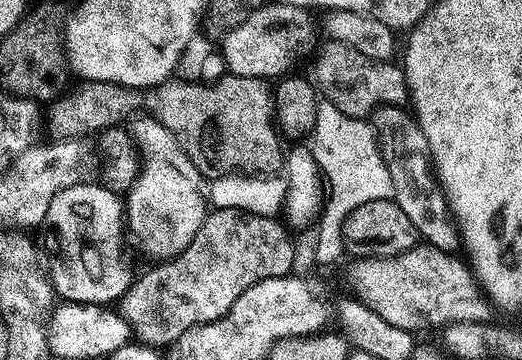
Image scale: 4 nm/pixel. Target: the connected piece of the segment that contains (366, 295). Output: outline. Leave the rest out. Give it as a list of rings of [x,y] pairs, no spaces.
[[[419,249],[396,251],[390,255],[374,255],[355,261],[347,273],[347,281],[358,300],[363,301],[385,323],[393,327],[418,331],[426,325],[490,322],[493,305],[485,296],[475,274],[462,260],[436,249],[422,253]]]

